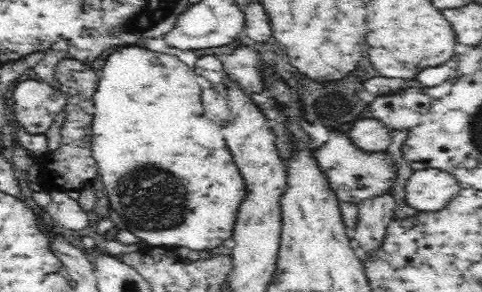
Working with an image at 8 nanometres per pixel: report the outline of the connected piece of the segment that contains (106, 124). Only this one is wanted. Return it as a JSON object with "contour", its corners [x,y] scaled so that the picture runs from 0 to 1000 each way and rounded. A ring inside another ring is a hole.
{"contour":[[[259,151],[259,158],[234,158],[234,171],[214,199],[210,226],[201,243],[203,271],[197,288],[193,322],[185,329],[189,342],[189,425],[185,425],[187,486],[185,514],[195,572],[201,575],[205,616],[214,630],[214,651],[222,658],[226,705],[255,760],[255,784],[266,798],[278,798],[286,815],[301,822],[307,842],[330,846],[388,846],[402,856],[432,856],[442,863],[454,849],[465,822],[475,815],[475,784],[481,771],[481,740],[490,723],[490,705],[500,685],[504,651],[500,606],[492,572],[483,562],[483,545],[463,490],[456,432],[446,428],[440,411],[425,401],[417,360],[417,322],[413,288],[407,274],[407,250],[388,229],[384,216],[371,209],[359,185],[342,178],[322,178],[288,151]]]}

